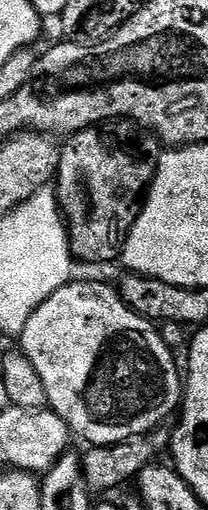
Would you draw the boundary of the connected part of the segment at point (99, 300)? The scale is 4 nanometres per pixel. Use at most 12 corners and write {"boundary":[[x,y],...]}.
{"boundary":[[69,280],[18,344],[89,446],[181,408],[182,369],[113,286]]}

